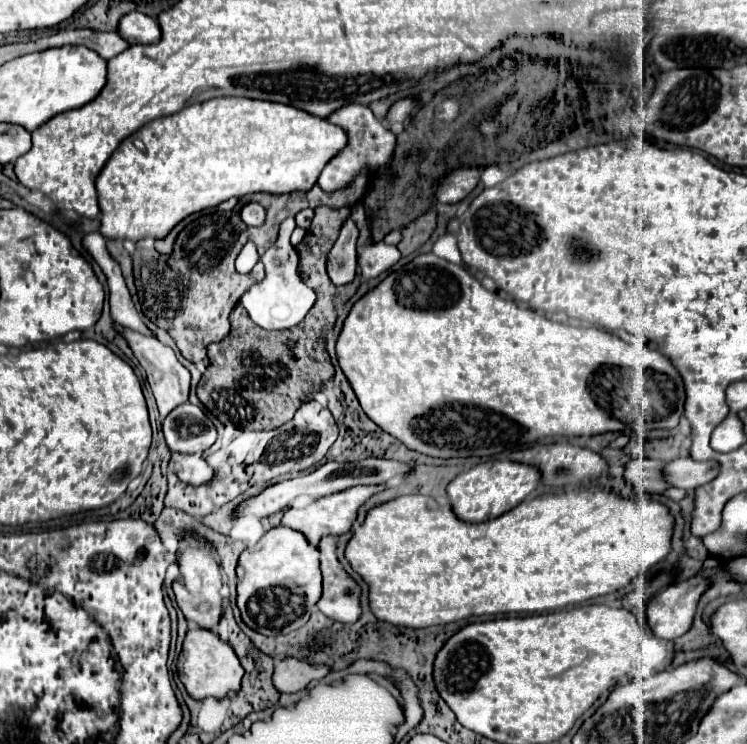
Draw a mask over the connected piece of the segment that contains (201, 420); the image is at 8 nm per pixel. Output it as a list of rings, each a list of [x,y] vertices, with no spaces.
[[[192,403],[174,409],[174,413],[162,421],[162,431],[170,451],[184,455],[202,455],[218,437],[210,415]]]

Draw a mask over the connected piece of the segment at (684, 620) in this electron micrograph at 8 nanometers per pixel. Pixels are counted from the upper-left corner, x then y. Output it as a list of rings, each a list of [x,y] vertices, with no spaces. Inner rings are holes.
[[[700,573],[672,583],[646,605],[648,625],[660,639],[678,639],[692,627],[698,601],[710,587],[710,579]]]

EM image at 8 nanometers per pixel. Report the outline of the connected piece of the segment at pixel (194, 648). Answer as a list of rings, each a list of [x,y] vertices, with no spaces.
[[[192,627],[184,639],[184,647],[178,657],[178,677],[184,683],[188,695],[196,701],[204,701],[206,697],[224,699],[228,697],[228,693],[238,693],[244,669],[234,649],[228,643],[224,643],[216,633]]]

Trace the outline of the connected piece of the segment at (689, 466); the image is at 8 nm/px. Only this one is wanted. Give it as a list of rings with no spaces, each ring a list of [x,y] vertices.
[[[680,457],[670,461],[664,473],[674,487],[692,491],[700,485],[706,485],[706,481],[712,481],[714,477],[718,477],[720,465],[716,461],[696,461],[692,457]]]

